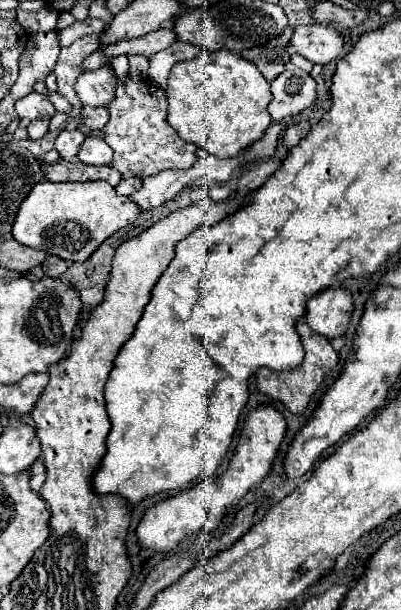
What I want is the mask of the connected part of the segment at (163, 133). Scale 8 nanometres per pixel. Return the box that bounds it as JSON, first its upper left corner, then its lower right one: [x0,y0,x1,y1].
[103,77,199,180]

